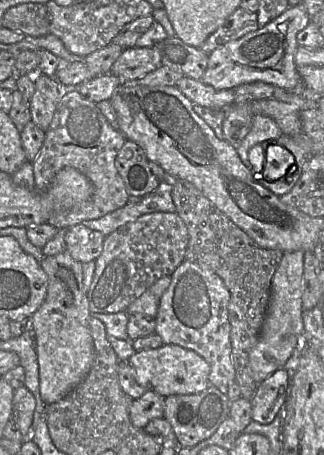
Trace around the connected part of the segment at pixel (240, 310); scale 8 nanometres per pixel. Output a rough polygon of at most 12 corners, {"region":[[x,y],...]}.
{"region":[[192,183],[171,195],[185,260],[230,292],[235,381],[251,400],[249,354],[285,252],[259,247]]}

